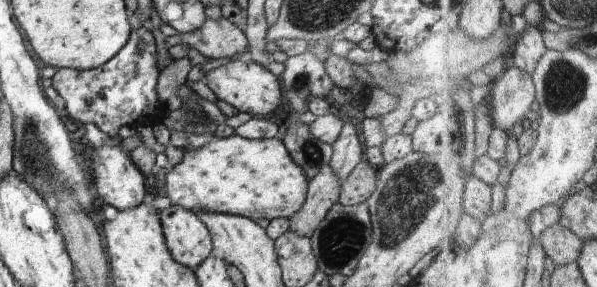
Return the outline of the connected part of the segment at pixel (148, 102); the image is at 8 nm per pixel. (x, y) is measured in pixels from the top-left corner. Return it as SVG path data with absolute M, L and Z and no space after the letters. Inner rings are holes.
M139 27L133 29L130 38L123 49L107 63L92 70L77 71L74 69L60 69L53 76L53 89L59 93L59 96L65 101L65 108L69 115L81 124L95 124L97 128L108 134L109 137L118 137L119 130L123 126L136 127L142 125L142 128L150 128L159 125L167 116L168 109L165 104L159 100L157 93L158 82L161 78L158 69L157 46L155 38L149 27ZM139 40L145 42L143 53L137 52Z

